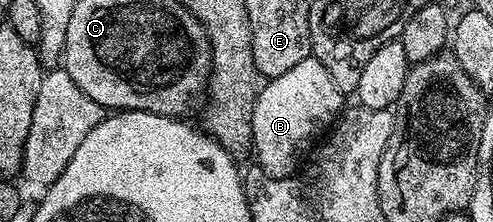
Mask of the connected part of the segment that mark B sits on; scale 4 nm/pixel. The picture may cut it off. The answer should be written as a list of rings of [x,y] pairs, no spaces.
[[[311,56],[302,60],[302,64],[294,64],[294,68],[290,68],[290,72],[282,72],[282,76],[267,79],[259,87],[254,104],[252,144],[254,155],[256,154],[255,161],[271,178],[291,178],[293,174],[297,173],[299,166],[296,165],[299,164],[300,157],[312,145],[314,145],[313,147],[317,145],[316,137],[320,133],[323,135],[337,121],[338,115],[345,105],[343,102],[346,102],[345,95],[341,94],[340,89],[334,84],[334,80],[330,80],[330,72],[326,72],[324,65]]]

